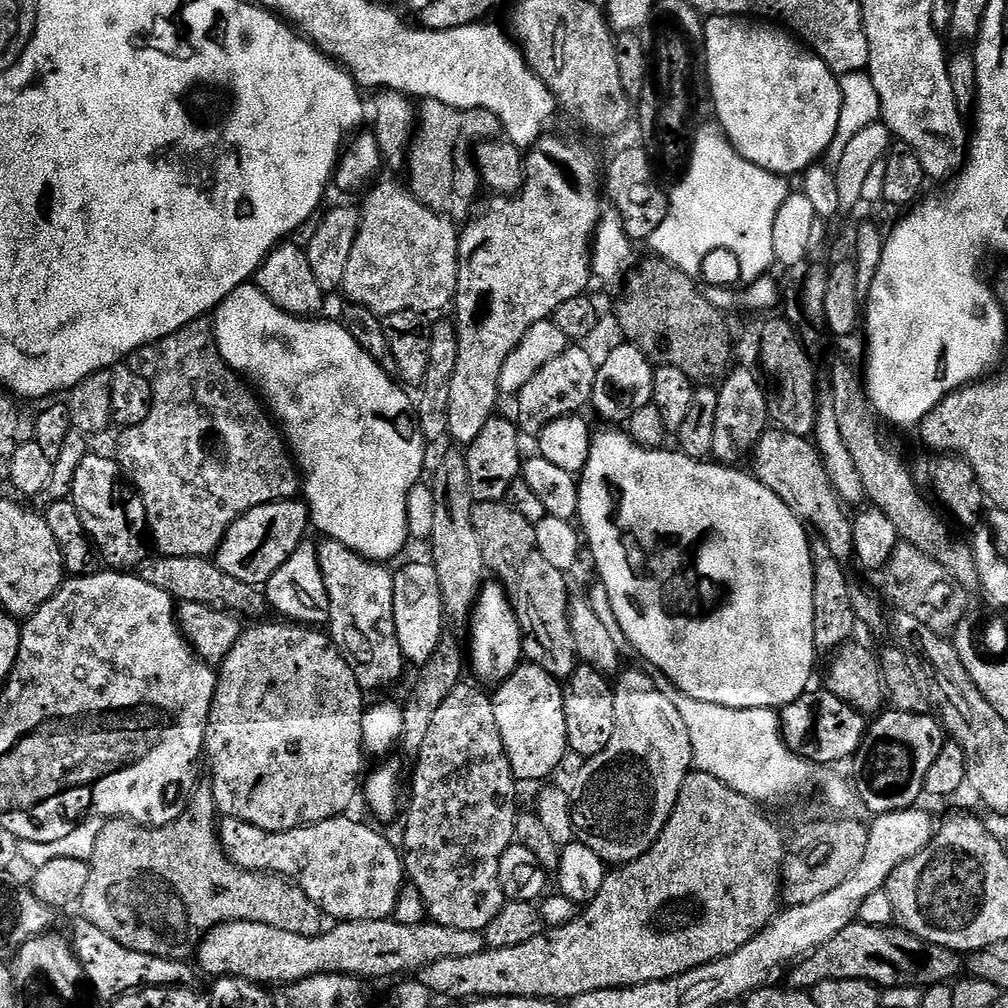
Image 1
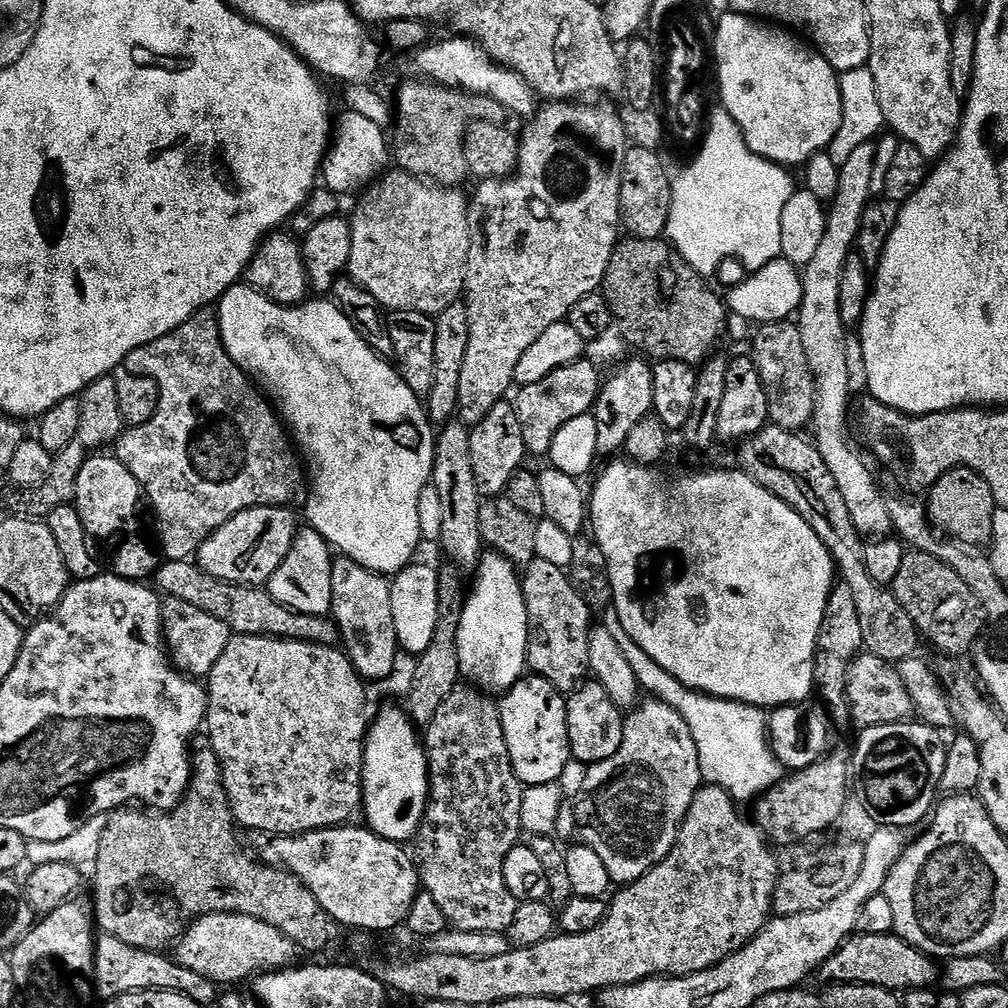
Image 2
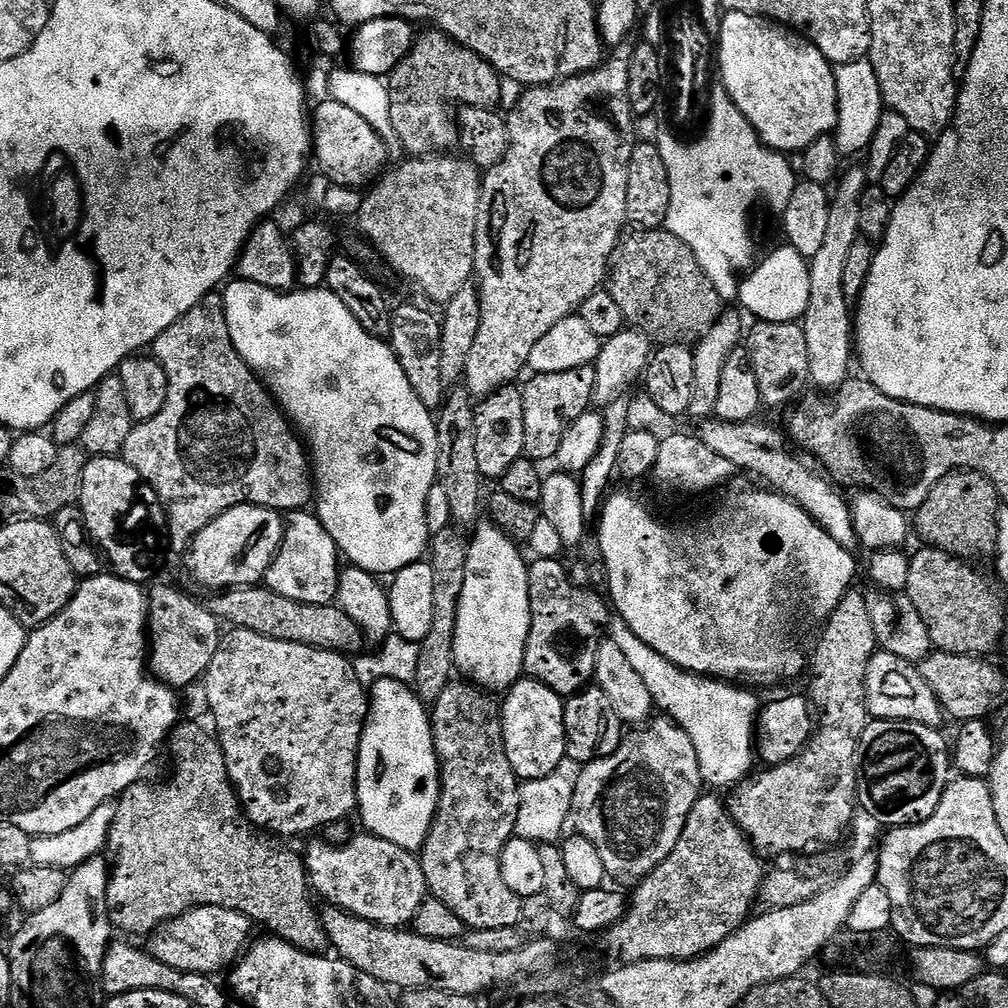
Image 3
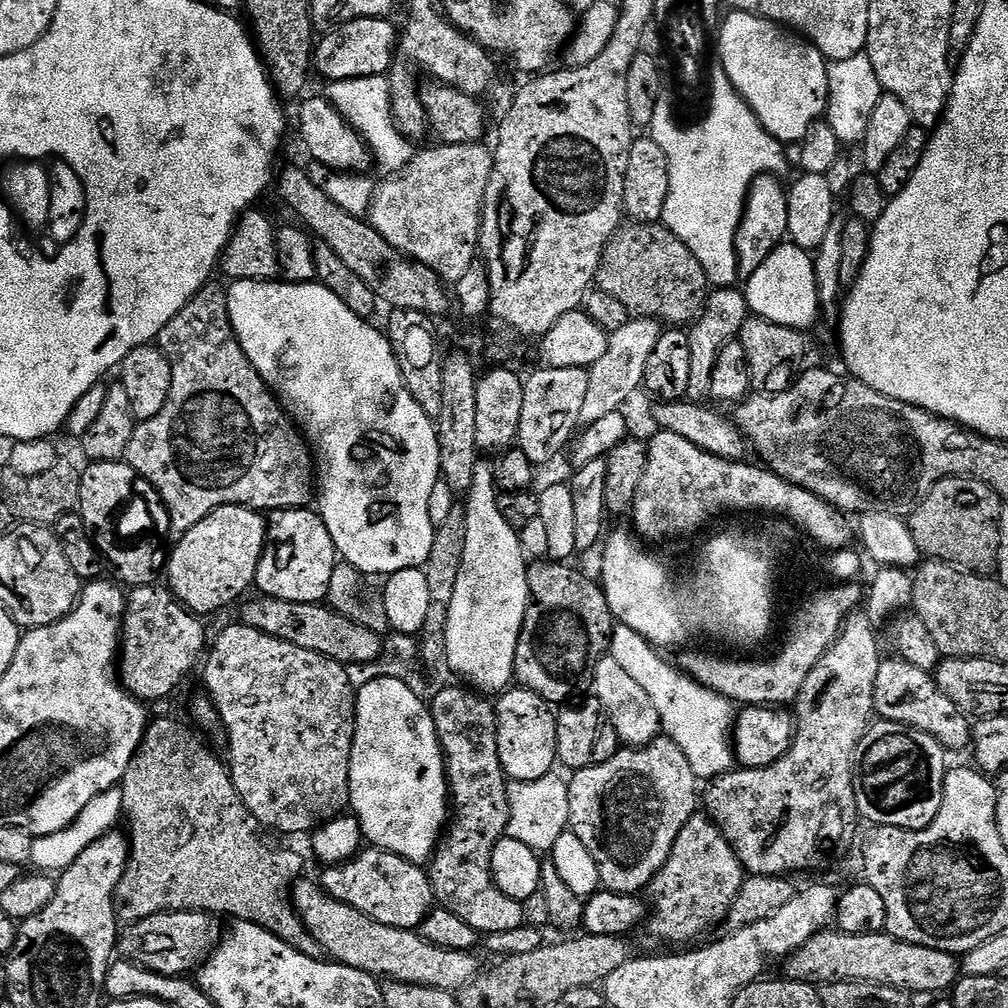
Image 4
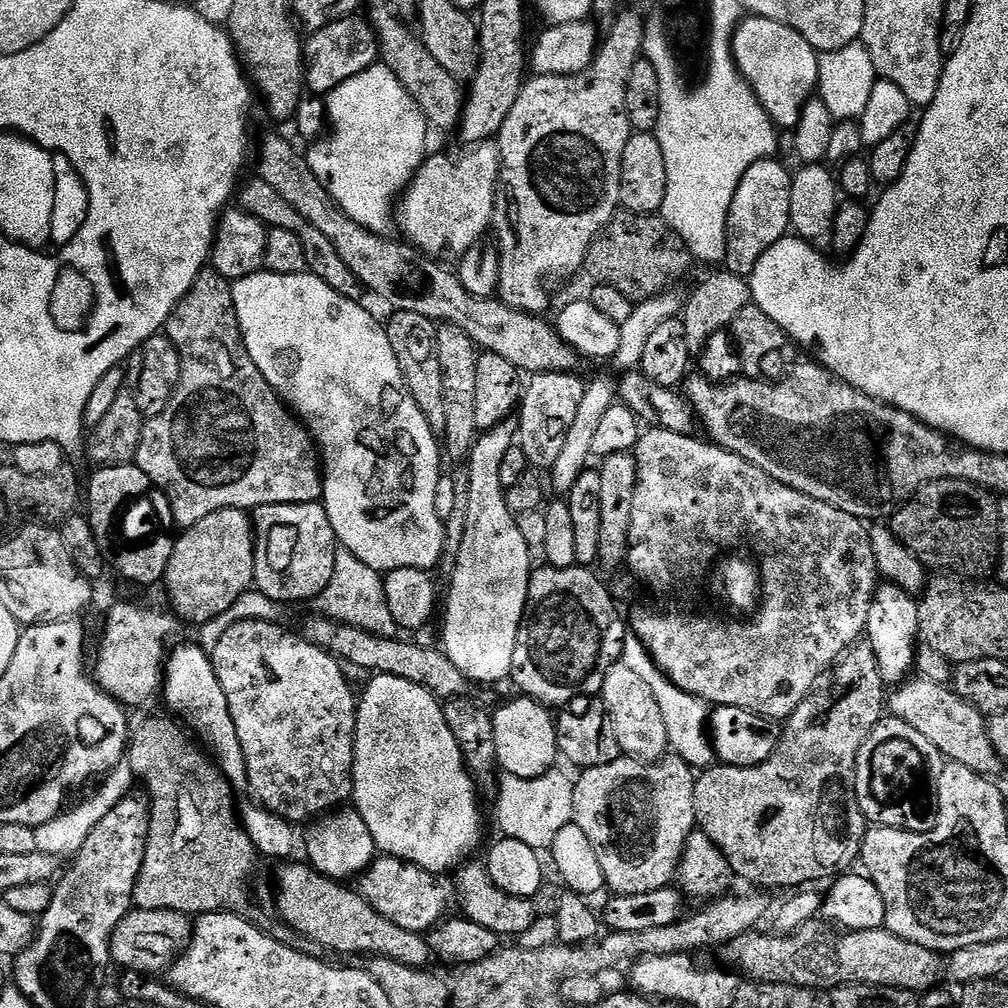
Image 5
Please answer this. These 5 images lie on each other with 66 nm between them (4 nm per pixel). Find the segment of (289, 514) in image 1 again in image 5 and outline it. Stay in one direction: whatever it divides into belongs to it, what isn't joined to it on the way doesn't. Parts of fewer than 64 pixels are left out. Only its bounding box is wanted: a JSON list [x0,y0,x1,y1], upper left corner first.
[164,508,256,626]

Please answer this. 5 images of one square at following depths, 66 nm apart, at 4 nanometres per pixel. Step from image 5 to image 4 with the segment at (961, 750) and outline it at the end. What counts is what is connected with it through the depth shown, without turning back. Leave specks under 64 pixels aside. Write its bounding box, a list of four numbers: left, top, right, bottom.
[874,659,969,750]

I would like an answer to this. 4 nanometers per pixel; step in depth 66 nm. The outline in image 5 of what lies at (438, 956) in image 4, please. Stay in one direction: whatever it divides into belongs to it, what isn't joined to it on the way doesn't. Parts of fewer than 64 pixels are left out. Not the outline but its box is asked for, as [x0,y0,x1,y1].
[276,862,430,969]

